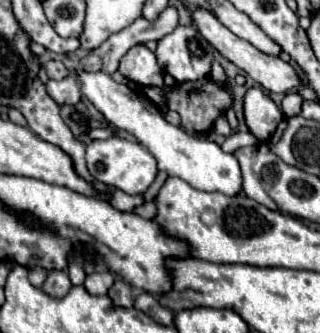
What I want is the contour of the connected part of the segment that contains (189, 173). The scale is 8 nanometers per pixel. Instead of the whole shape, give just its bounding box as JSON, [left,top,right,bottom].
[71,69,241,195]

